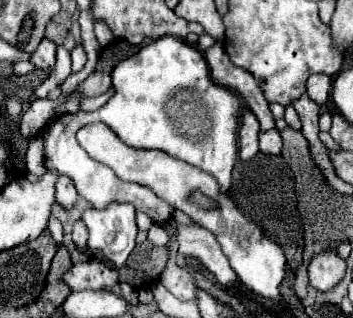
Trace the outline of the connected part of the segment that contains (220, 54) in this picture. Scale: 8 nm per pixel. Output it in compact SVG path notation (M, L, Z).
M216 42L212 48L208 48L204 52L204 58L208 62L212 80L216 84L240 94L242 100L246 102L246 106L258 116L258 122L264 132L276 128L274 116L270 112L270 106L262 94L260 86L254 82L254 78L248 70L242 70L230 62L230 58L220 42Z

